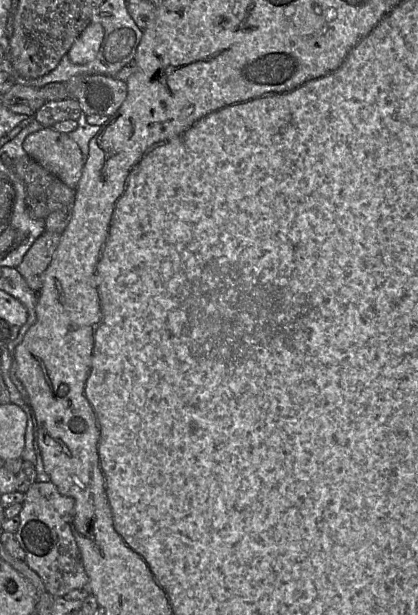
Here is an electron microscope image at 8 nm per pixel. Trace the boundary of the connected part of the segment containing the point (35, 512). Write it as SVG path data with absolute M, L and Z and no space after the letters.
M36 481L24 494L22 505L16 538L25 553L26 564L39 576L46 592L64 598L72 590L88 589L89 577L71 530L74 499L61 495L51 481Z

